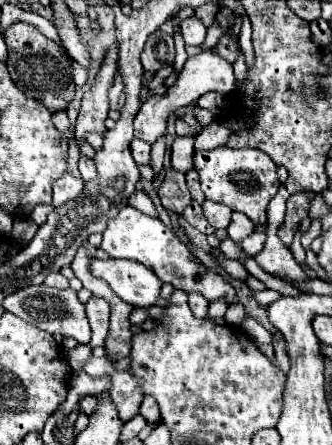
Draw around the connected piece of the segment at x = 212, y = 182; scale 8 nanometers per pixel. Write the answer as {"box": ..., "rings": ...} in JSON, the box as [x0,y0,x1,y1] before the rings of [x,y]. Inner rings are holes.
{"box":[194,146,280,226],"rings":[[[228,146],[214,148],[206,152],[194,154],[194,168],[200,176],[200,186],[204,196],[212,202],[222,202],[232,210],[246,214],[256,226],[266,224],[266,208],[268,202],[278,192],[280,180],[276,176],[274,160],[256,148],[238,148],[232,150]]]}

